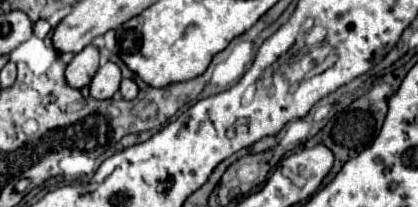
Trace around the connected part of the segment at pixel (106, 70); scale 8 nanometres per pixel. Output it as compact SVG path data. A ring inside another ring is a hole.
M105 62L93 76L89 92L97 100L109 100L119 90L119 82L121 82L119 66L115 62Z

